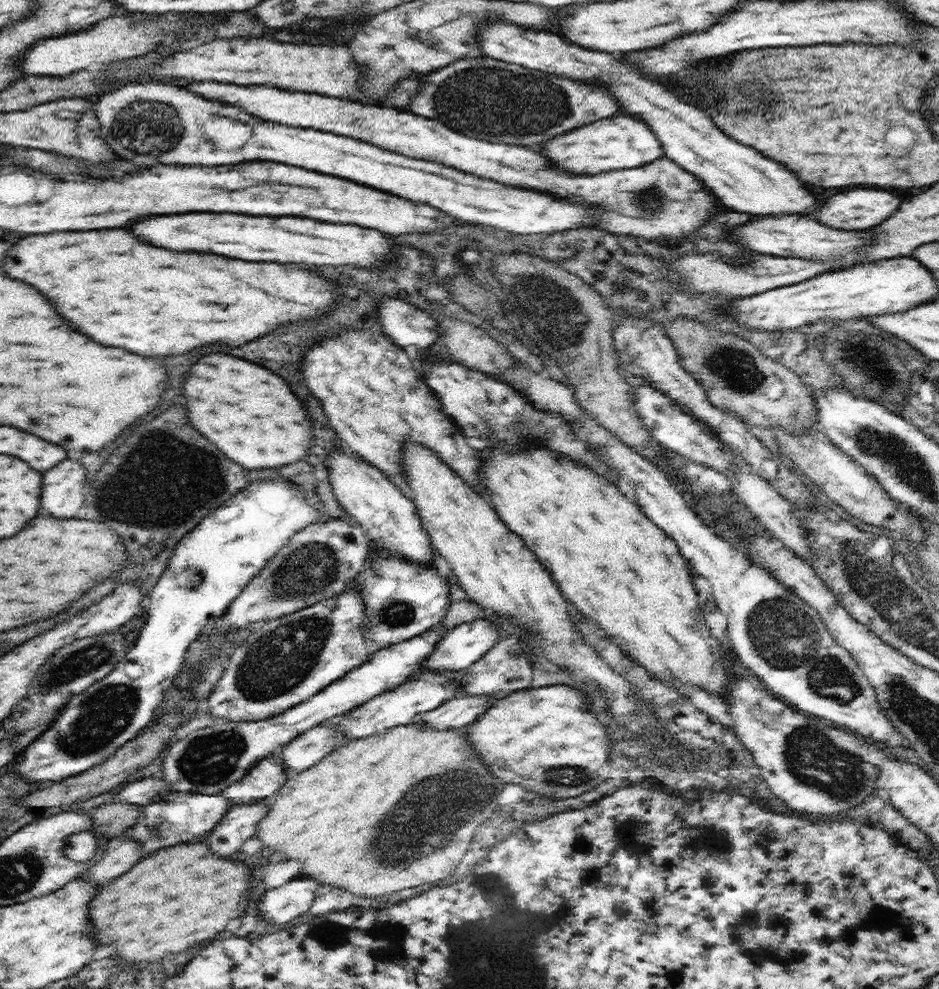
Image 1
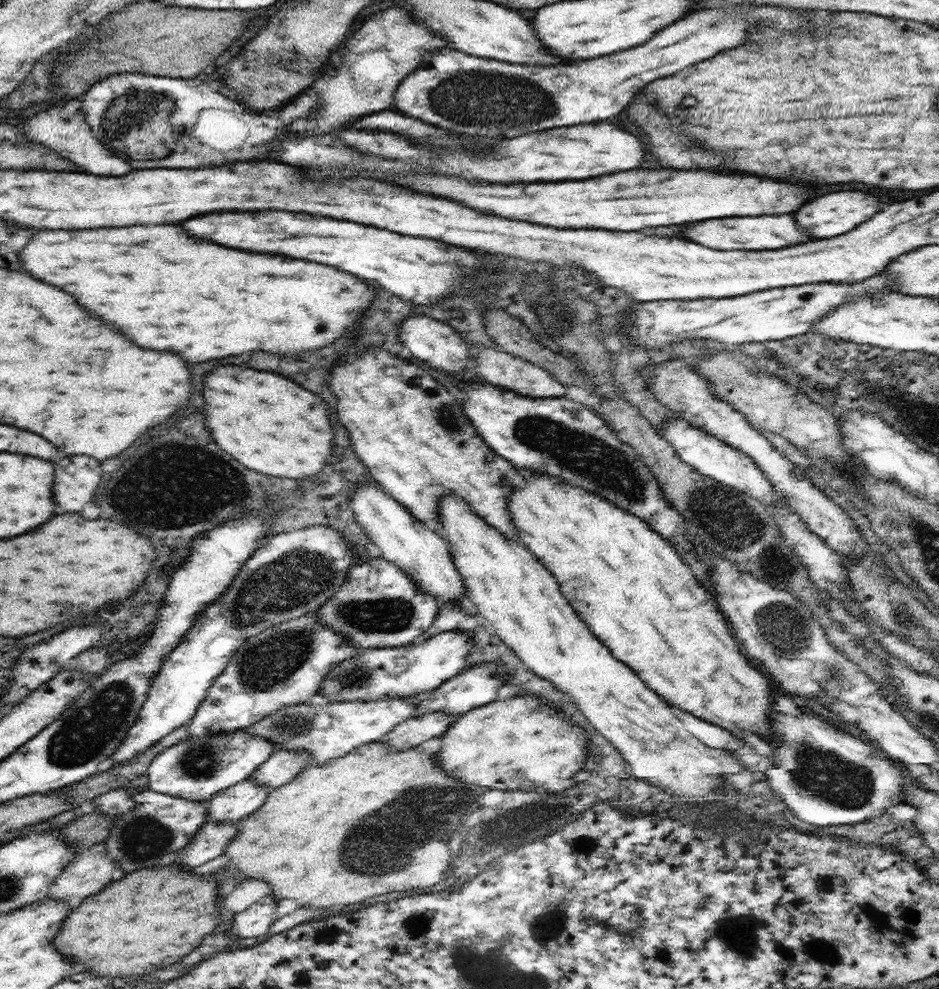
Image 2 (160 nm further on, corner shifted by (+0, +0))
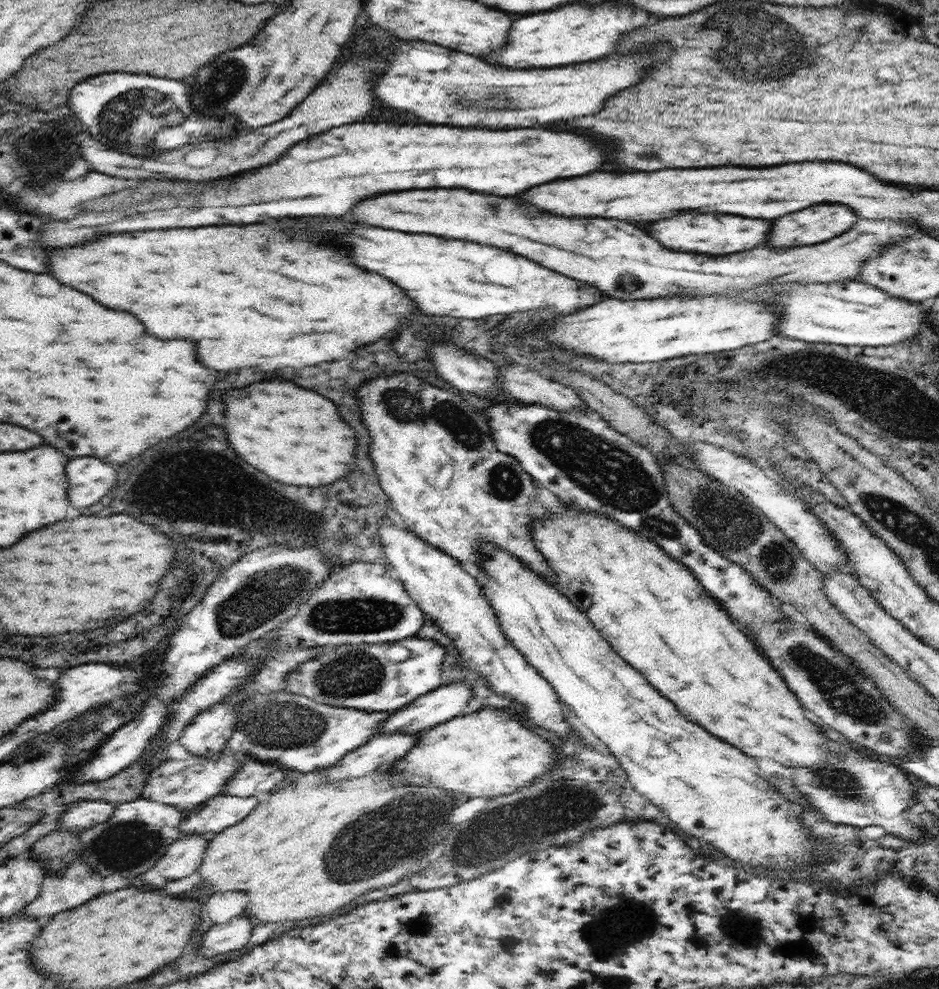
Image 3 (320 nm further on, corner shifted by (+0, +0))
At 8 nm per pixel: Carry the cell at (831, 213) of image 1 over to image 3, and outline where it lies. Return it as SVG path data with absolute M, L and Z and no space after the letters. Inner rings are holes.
M818 204L818 206L810 206L804 208L800 212L794 212L790 216L782 216L782 220L774 220L774 228L768 236L768 246L800 246L800 244L818 244L818 242L826 242L830 238L840 236L842 232L846 232L848 228L852 228L856 222L856 214L846 208L846 206L838 206L838 204Z

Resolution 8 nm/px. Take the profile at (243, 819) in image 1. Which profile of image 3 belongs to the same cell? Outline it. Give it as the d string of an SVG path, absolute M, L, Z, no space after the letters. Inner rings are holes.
M191 834L180 836L167 847L162 858L142 877L142 882L134 882L134 886L142 888L164 888L170 880L180 880L194 874L202 864L204 851L210 842L211 835Z

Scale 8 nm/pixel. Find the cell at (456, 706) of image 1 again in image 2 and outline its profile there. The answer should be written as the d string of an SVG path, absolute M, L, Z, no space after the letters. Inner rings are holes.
M428 712L414 715L408 720L397 724L382 741L400 752L417 747L422 742L445 734L446 729L453 725L457 716L448 716L445 712Z

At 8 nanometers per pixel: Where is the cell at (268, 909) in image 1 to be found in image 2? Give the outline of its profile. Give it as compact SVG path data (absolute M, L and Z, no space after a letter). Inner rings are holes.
M271 893L267 894L262 898L262 902L256 902L248 910L236 914L232 933L228 934L229 939L234 941L237 937L254 938L265 935L276 920L274 910L278 908L278 902L274 902L272 898Z

